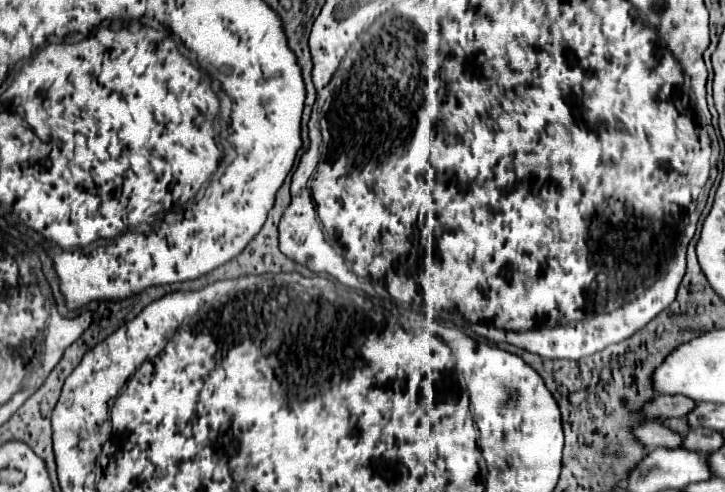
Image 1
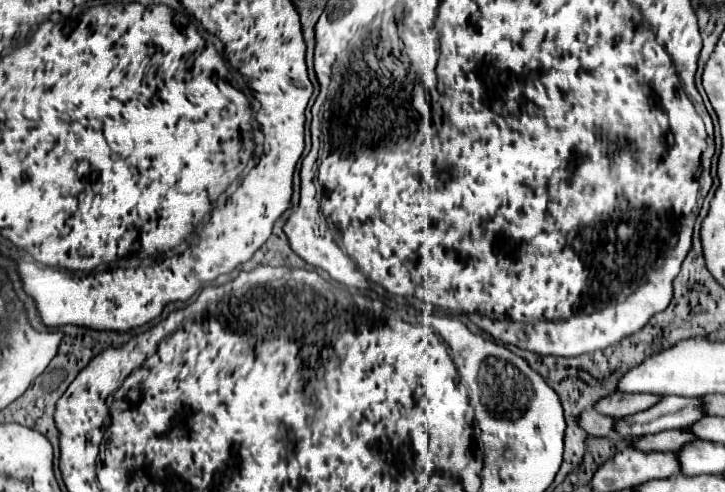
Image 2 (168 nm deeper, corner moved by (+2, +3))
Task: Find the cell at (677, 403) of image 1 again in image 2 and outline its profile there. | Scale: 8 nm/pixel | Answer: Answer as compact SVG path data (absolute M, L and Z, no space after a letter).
M615 391L607 395L607 399L601 399L595 405L595 409L609 417L627 417L627 415L635 415L635 413L651 409L661 399L663 399L661 395L635 395L635 393Z

